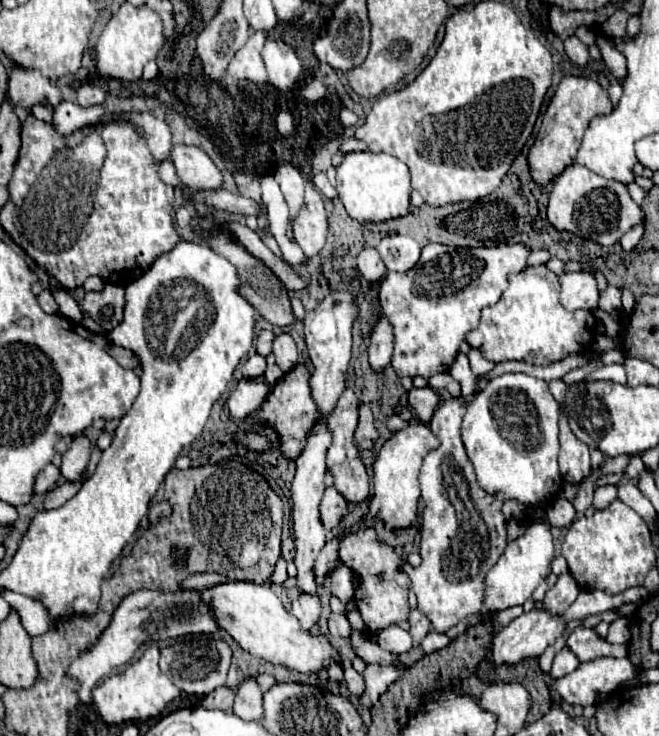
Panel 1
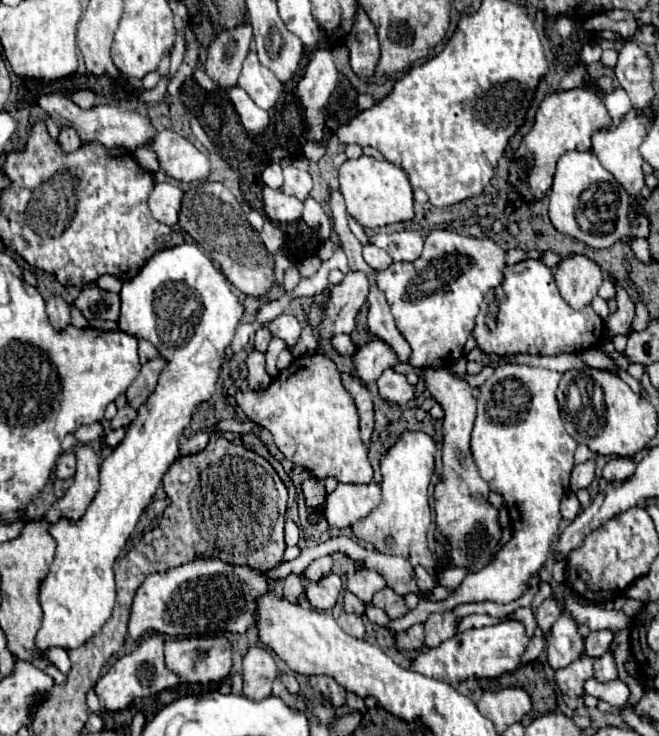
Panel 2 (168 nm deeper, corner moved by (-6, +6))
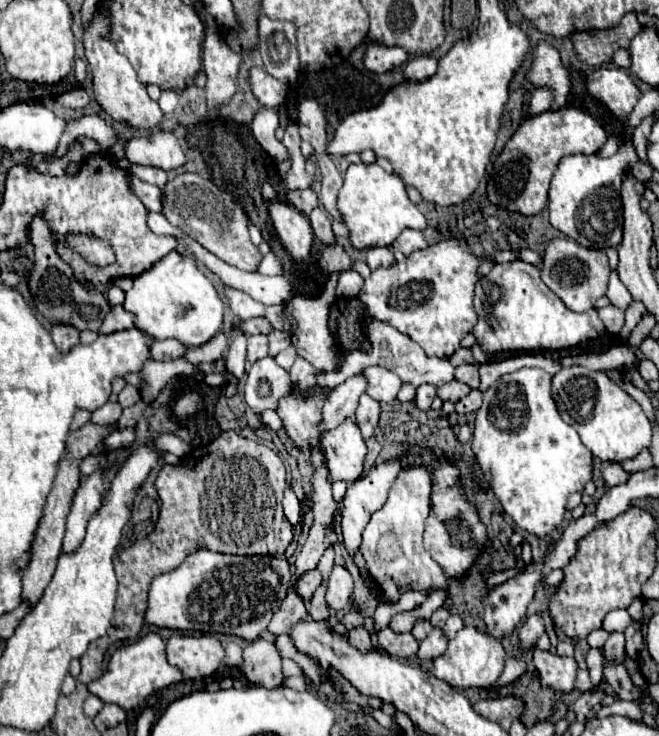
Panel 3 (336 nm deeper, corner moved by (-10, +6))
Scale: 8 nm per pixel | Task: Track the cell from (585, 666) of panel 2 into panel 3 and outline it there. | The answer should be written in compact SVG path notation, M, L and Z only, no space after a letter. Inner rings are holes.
M534 648L532 663L536 666L540 674L540 682L544 686L550 686L560 692L572 692L576 688L574 680L576 680L578 664L574 658L566 658L564 662L564 658L556 654Z

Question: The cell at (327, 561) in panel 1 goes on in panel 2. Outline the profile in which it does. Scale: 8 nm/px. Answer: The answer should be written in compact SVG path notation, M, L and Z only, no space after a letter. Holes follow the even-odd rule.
M318 558L304 570L304 578L310 582L318 582L330 570L332 570L332 558Z

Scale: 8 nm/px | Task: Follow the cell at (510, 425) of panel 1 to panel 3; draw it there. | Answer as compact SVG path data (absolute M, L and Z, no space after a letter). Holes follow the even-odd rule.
M540 368L504 374L484 392L484 402L476 412L472 450L502 510L512 516L518 528L538 538L552 534L562 524L568 494L582 492L586 480L592 478L592 452L580 442L578 432L560 418L552 400L552 376Z

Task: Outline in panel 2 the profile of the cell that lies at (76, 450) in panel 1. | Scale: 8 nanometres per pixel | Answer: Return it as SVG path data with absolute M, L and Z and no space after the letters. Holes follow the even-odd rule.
M84 444L76 450L76 458L78 458L78 468L76 468L74 482L66 490L66 494L56 504L52 504L52 508L46 512L44 518L48 518L48 522L56 524L62 518L66 518L68 522L78 522L98 492L96 452L88 444Z

